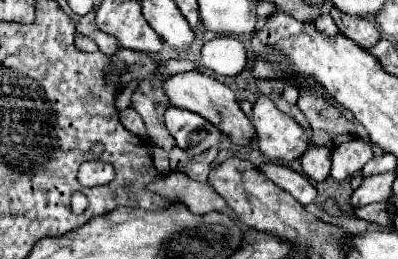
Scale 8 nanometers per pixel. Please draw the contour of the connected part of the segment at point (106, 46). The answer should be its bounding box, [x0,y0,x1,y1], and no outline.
[92,34,118,56]

